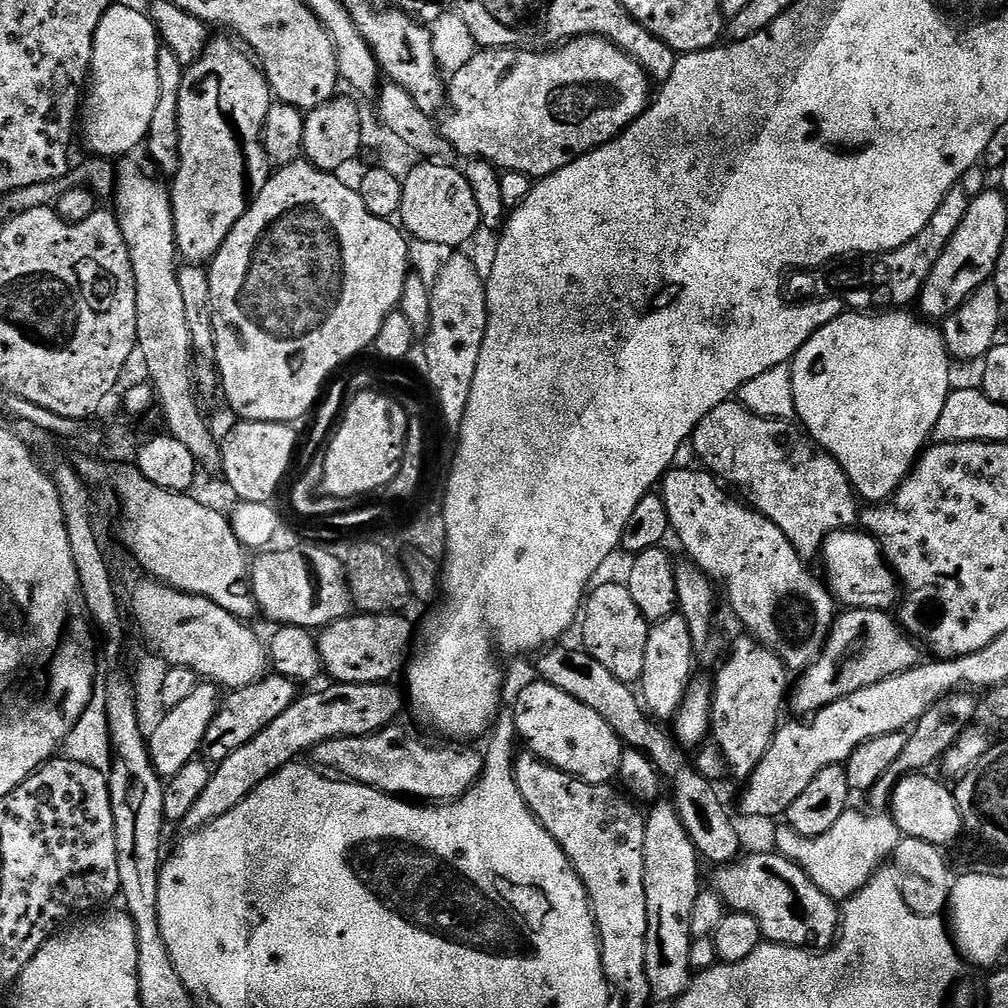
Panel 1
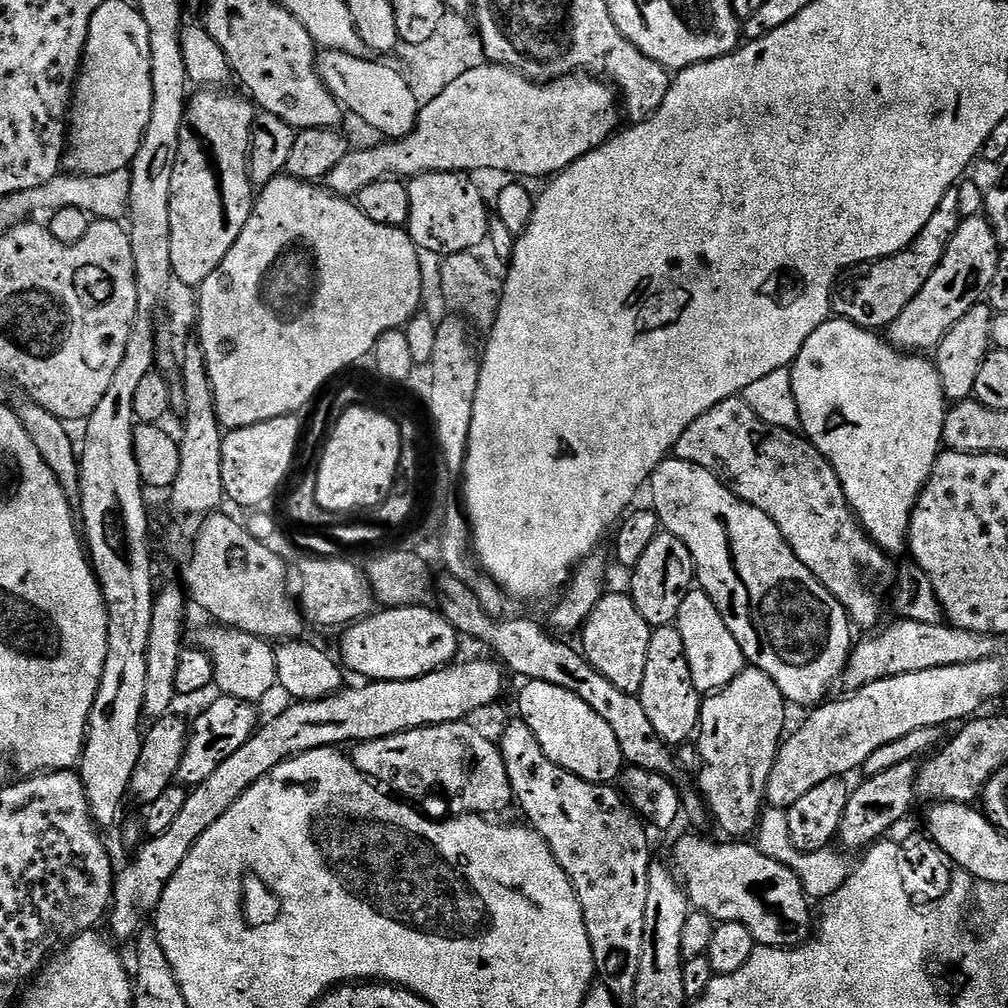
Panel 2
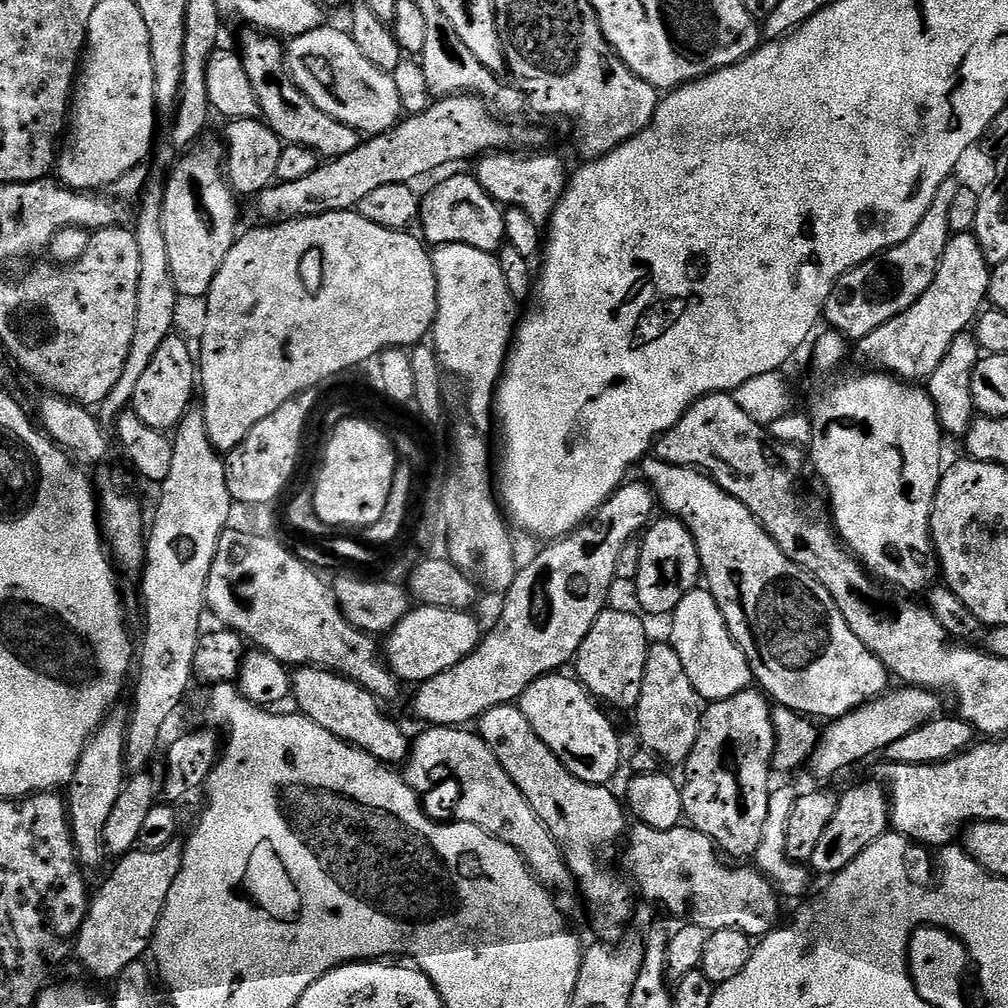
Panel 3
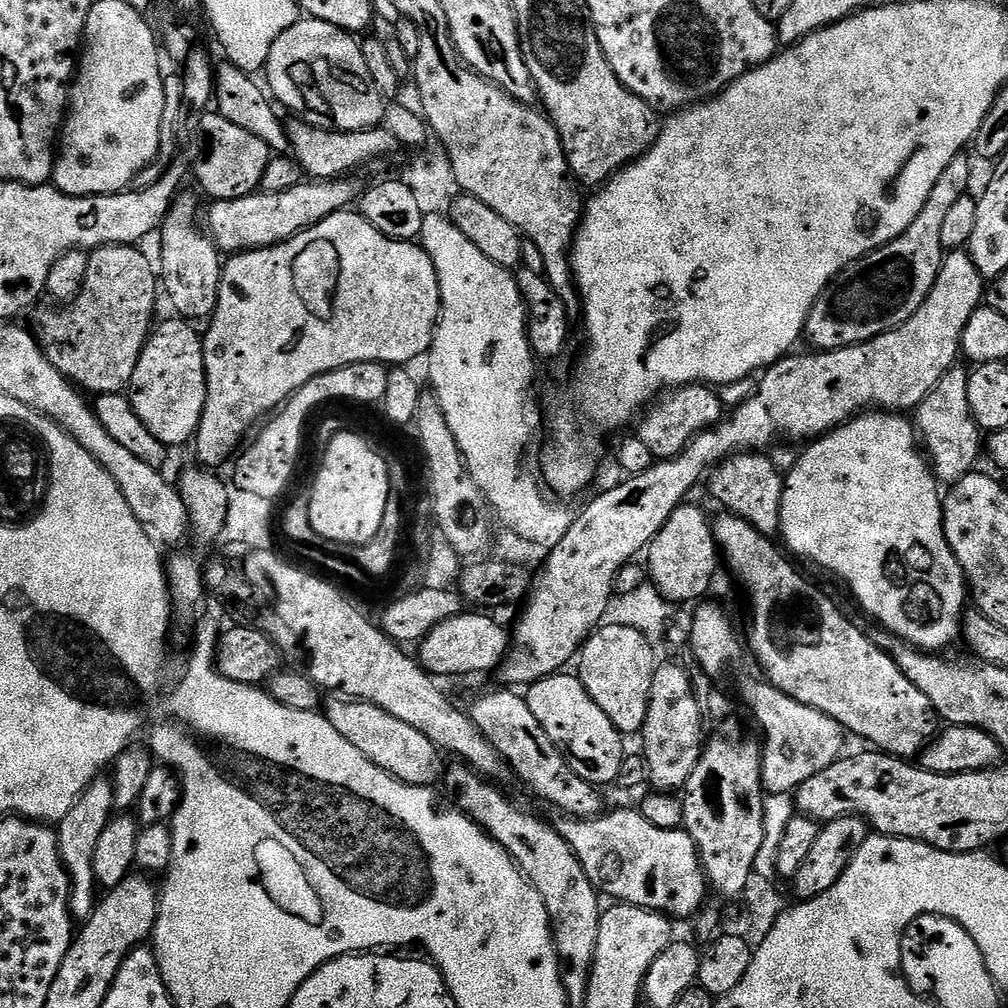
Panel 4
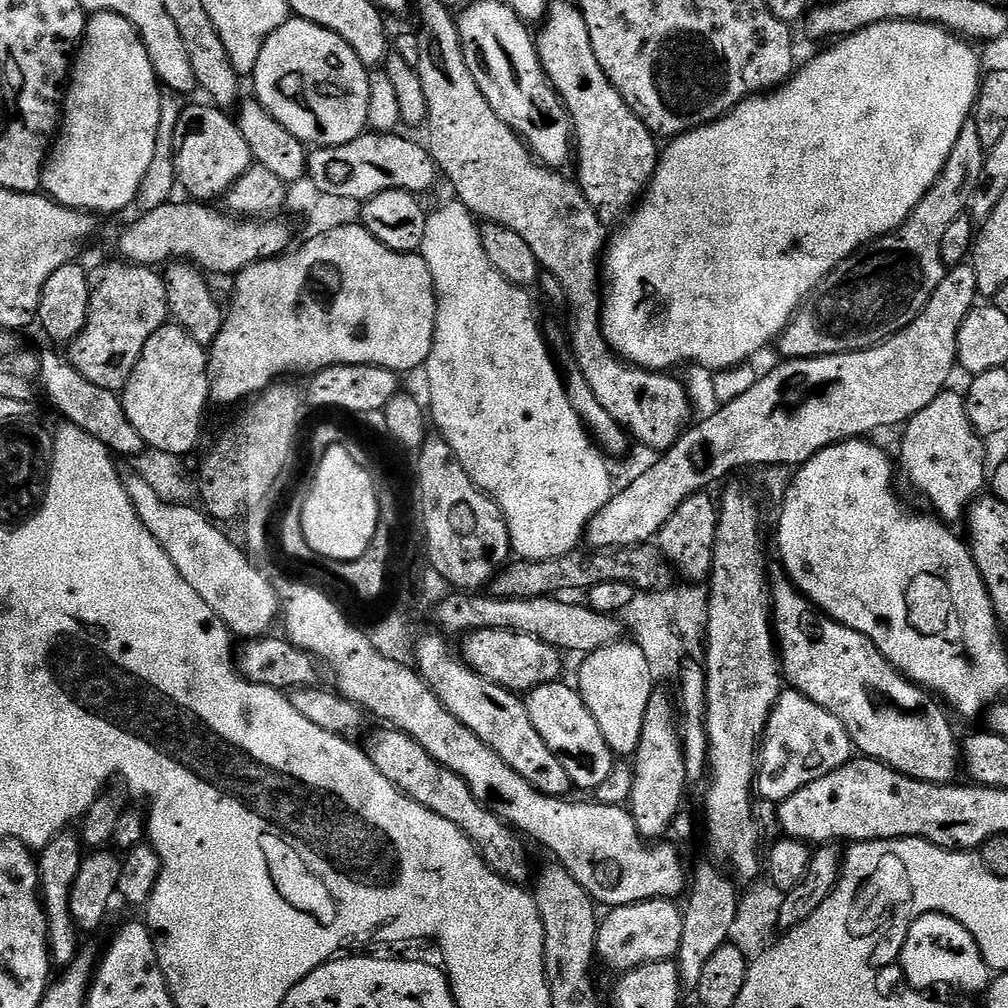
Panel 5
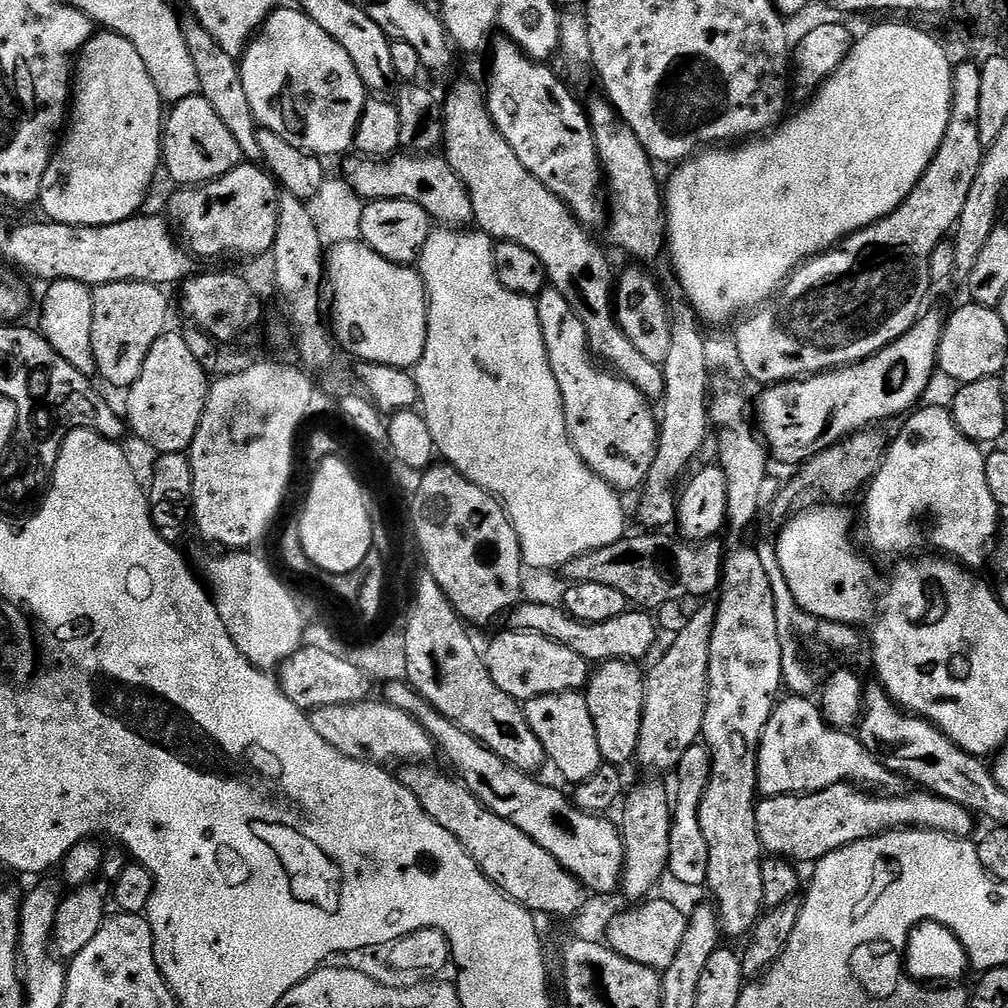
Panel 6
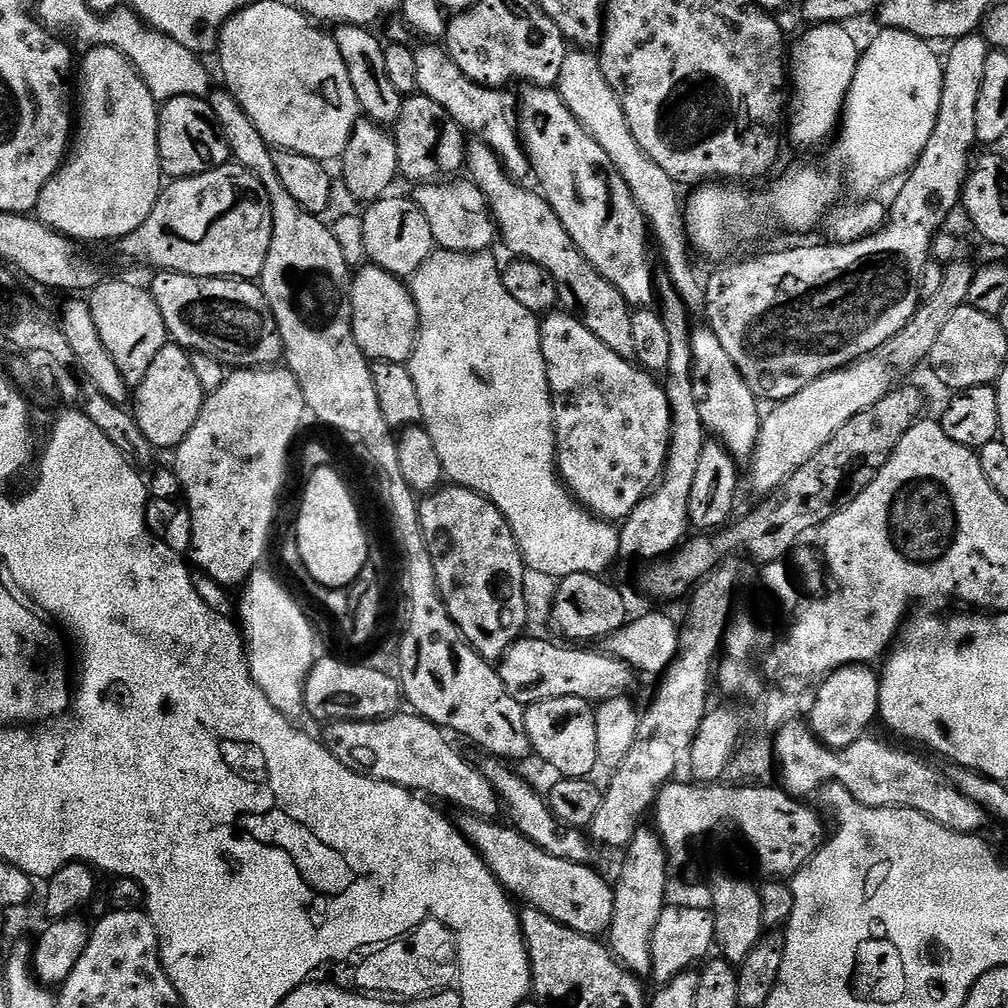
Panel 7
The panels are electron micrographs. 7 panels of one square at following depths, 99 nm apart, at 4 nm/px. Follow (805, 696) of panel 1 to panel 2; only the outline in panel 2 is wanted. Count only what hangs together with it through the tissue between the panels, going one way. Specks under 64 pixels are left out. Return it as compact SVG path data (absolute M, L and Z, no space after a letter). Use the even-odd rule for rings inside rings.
M897 619L896 624L889 628L881 627L873 631L865 640L857 639L852 645L852 652L848 655L848 665L844 668L842 684L848 687L848 690L865 688L867 684L873 684L879 680L885 680L891 676L901 676L902 674L914 674L918 670L934 670L938 666L954 666L955 664L965 664L966 662L975 662L982 660L985 656L994 656L1001 651L1001 637L990 634L978 634L970 630L954 628L947 623L923 624L913 620Z

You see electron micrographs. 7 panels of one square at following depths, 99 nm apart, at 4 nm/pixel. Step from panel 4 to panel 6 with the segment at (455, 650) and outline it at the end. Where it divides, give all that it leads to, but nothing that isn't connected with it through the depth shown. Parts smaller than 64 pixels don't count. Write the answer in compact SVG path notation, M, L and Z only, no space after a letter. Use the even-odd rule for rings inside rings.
M507 631L498 633L489 642L488 649L485 647L482 652L484 665L490 670L490 678L494 678L494 686L498 686L498 690L502 690L518 702L527 702L546 694L580 690L587 685L590 661L582 658L582 654L574 654L574 650L570 650L570 646L562 646L562 642L554 642L537 632Z

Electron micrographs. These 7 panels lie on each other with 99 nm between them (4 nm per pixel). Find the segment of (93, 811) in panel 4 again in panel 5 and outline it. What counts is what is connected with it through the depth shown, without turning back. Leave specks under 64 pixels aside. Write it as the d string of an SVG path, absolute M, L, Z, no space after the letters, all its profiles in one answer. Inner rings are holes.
M65 830L39 849L36 865L40 875L40 898L44 901L44 913L48 923L48 950L57 969L67 968L68 963L78 955L78 929L70 914L70 894L74 878L78 878L82 859L82 841L75 831Z

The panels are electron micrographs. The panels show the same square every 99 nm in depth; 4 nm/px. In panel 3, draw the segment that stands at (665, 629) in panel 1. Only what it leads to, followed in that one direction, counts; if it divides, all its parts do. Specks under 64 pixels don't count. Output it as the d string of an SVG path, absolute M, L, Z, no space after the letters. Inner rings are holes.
M653 643L648 649L646 674L642 678L642 694L634 709L636 728L640 731L639 743L653 752L665 765L683 765L698 742L702 701L694 690L686 669L671 643Z

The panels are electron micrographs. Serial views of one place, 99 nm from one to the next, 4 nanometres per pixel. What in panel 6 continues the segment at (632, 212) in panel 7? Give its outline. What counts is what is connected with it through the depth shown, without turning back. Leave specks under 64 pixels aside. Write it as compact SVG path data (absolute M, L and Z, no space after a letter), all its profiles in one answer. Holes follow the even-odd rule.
M496 39L490 44L492 61L488 64L488 88L486 84L486 103L492 121L496 123L502 138L510 142L510 150L518 154L518 162L522 162L522 166L526 166L526 170L530 170L530 174L534 174L534 178L546 186L546 190L558 194L580 224L589 230L603 229L610 219L610 204L606 199L604 167L600 164L585 105L580 105L572 97L571 90L548 69L547 63L531 60L512 40Z

